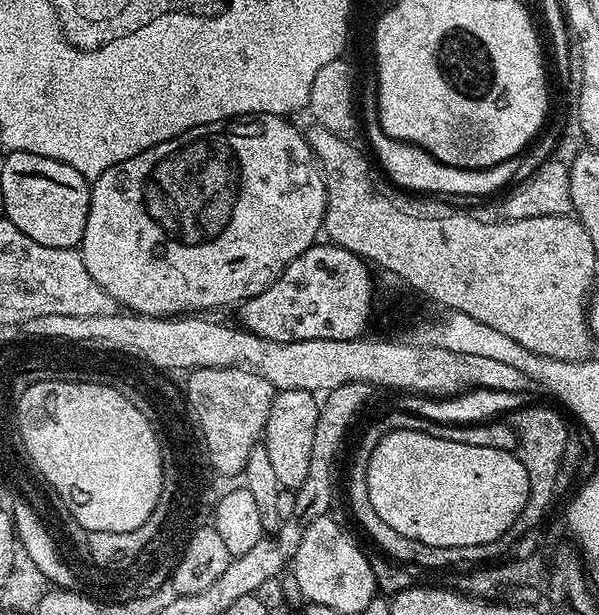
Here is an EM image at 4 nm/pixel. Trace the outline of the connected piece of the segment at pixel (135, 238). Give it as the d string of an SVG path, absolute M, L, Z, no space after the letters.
M253 114L244 116L238 120L228 120L225 122L210 122L204 126L198 126L192 130L181 132L181 136L177 136L173 140L165 140L161 144L157 144L153 148L149 148L145 152L141 152L137 156L133 156L129 160L125 160L121 164L117 164L113 168L106 170L100 178L94 179L90 183L91 203L89 204L89 216L85 224L85 232L83 233L83 241L81 243L81 253L83 255L83 263L89 272L89 276L93 280L97 280L97 284L101 284L101 288L105 288L105 292L109 292L109 296L120 307L128 306L128 311L136 314L146 314L149 318L162 318L164 316L183 316L188 312L211 312L214 306L231 306L242 304L249 298L257 297L261 292L265 292L265 288L269 288L281 276L281 272L289 263L301 256L301 252L305 252L309 247L316 245L318 234L323 230L323 217L327 211L327 185L323 179L323 172L319 164L319 159L315 156L312 143L294 126L294 121L288 120L286 117L278 114Z

